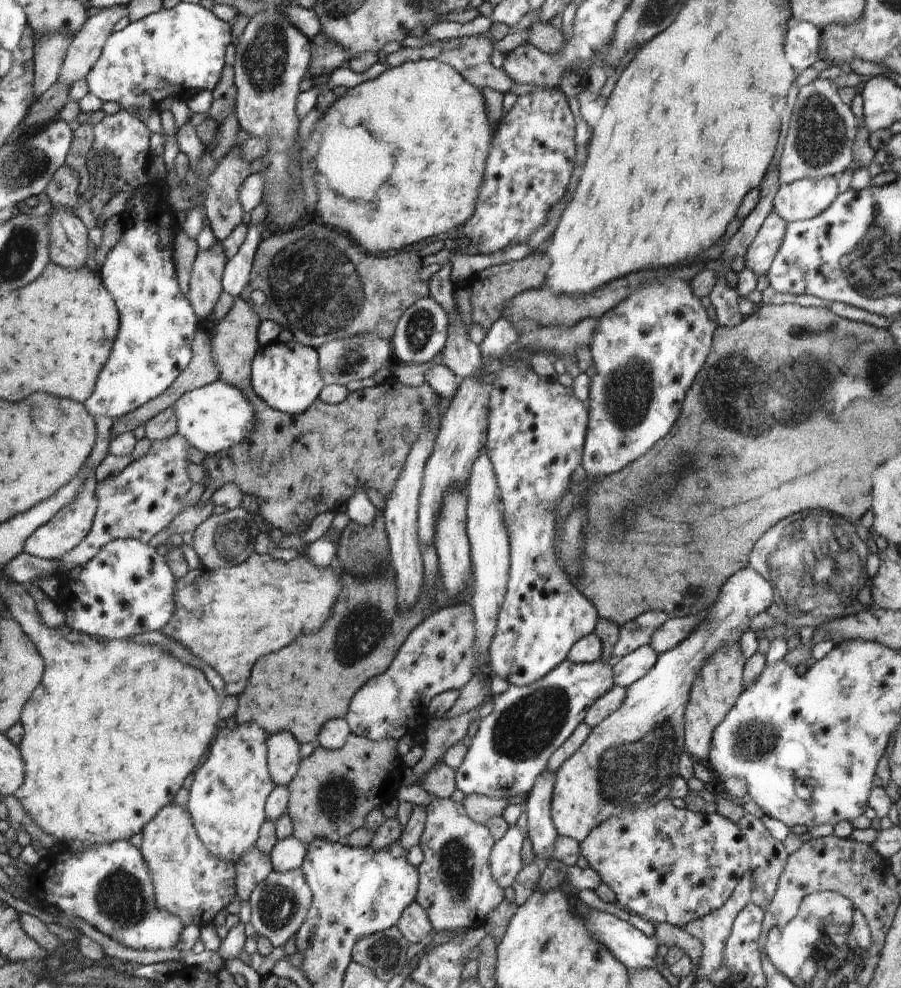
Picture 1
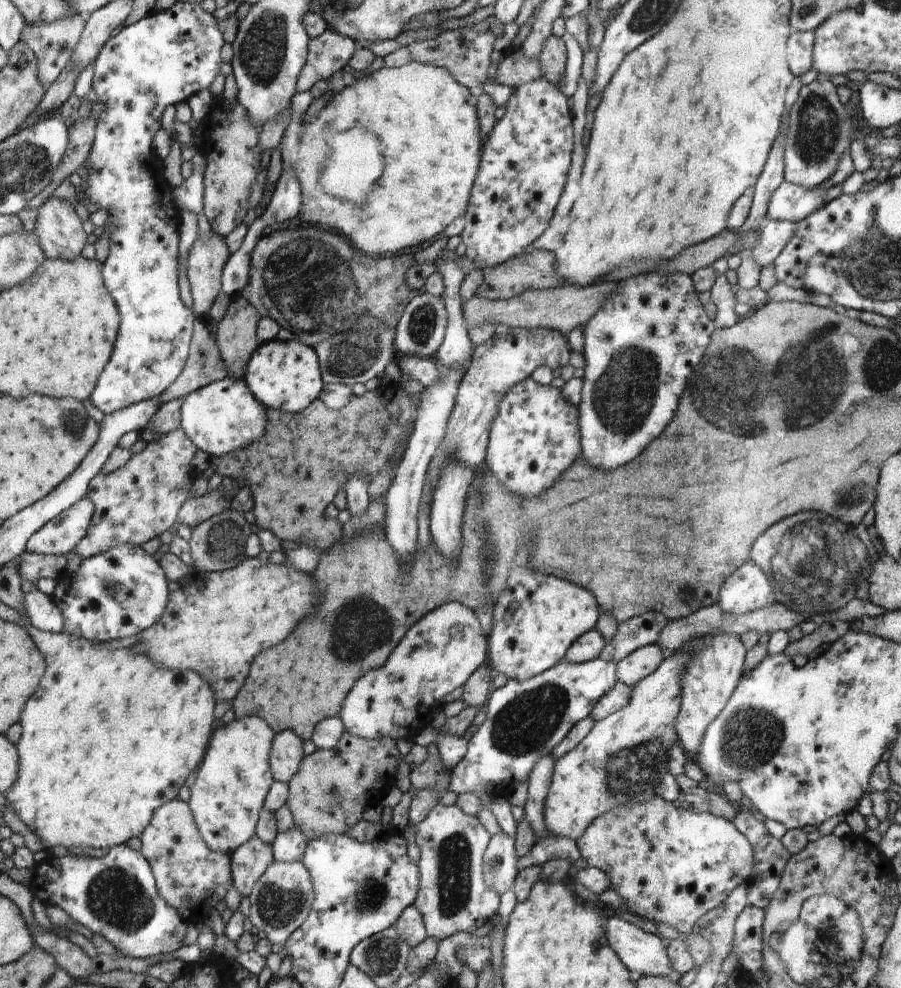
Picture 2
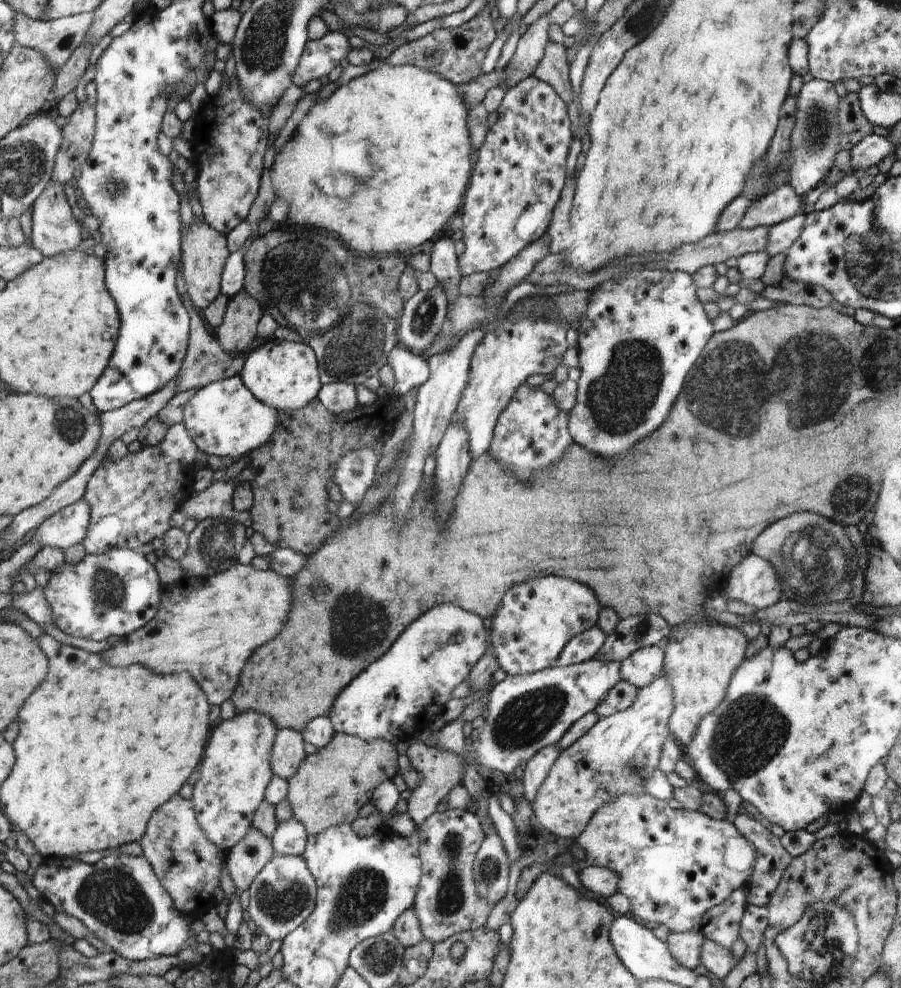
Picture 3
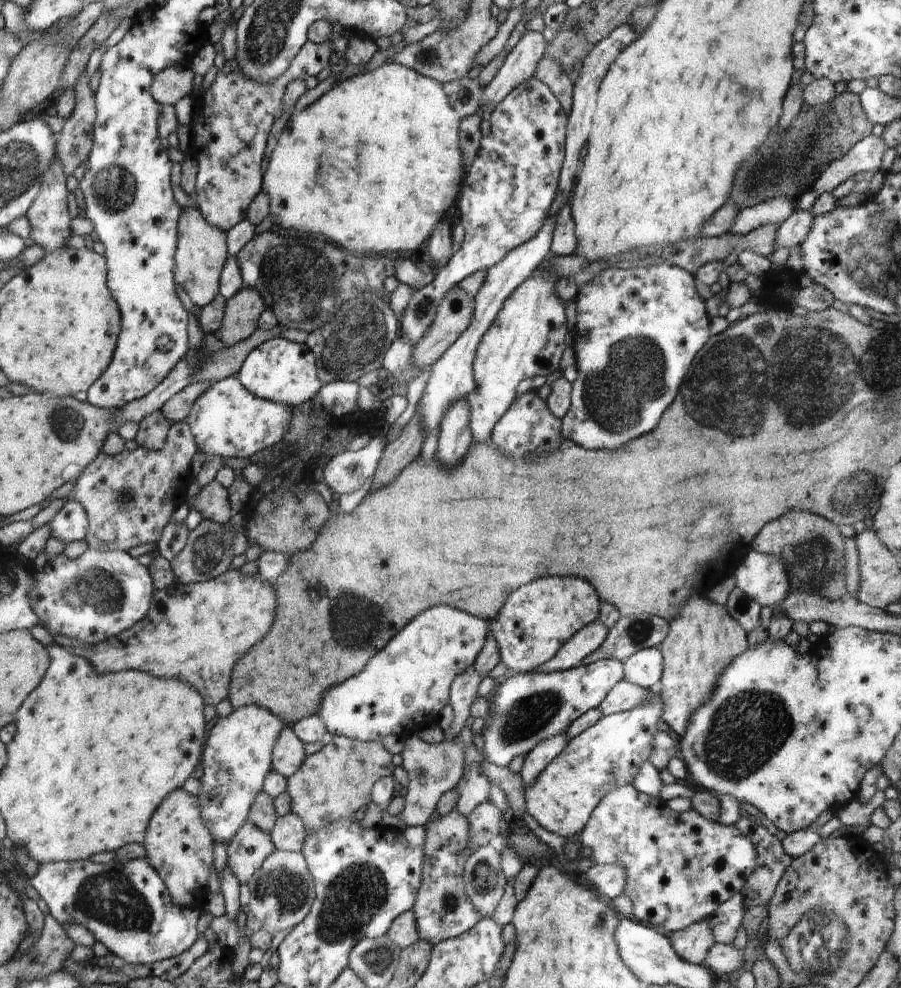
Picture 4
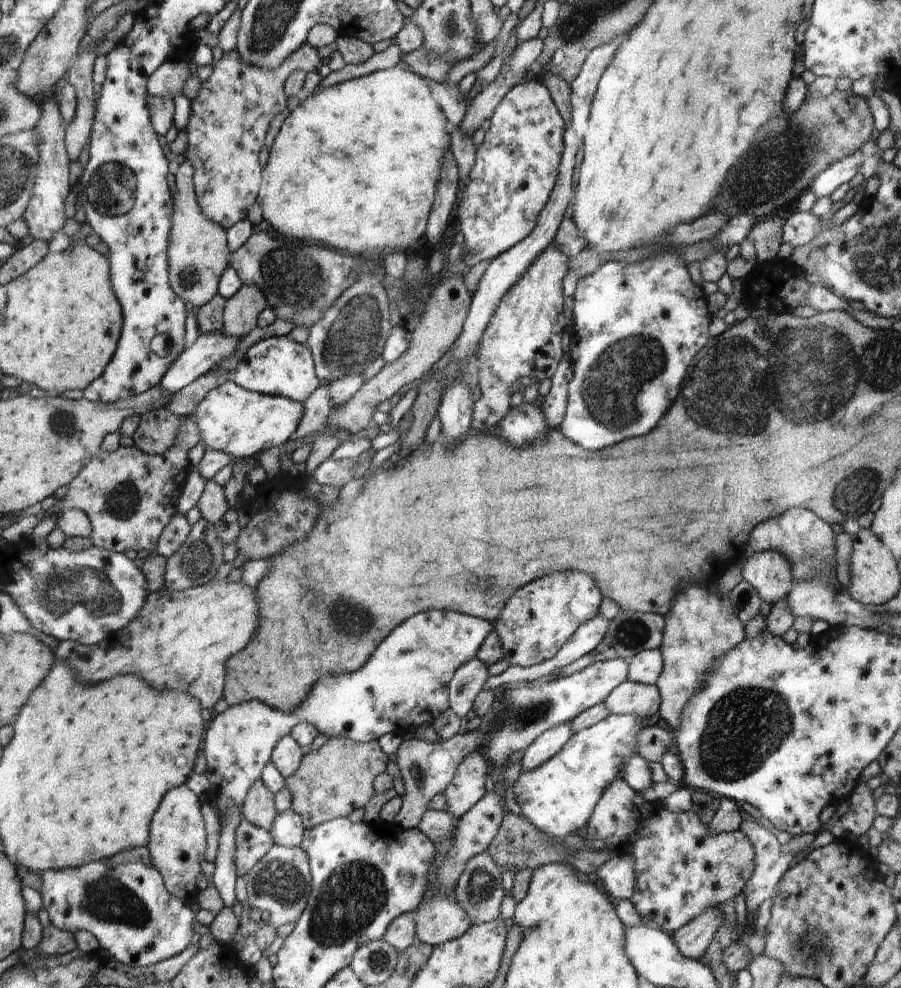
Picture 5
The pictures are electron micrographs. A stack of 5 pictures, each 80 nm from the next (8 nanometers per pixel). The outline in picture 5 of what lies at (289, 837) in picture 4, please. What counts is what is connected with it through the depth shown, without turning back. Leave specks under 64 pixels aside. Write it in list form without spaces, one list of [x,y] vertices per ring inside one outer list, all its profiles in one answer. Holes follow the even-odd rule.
[[[290,808],[277,813],[269,831],[274,844],[300,847],[305,829],[301,816]]]

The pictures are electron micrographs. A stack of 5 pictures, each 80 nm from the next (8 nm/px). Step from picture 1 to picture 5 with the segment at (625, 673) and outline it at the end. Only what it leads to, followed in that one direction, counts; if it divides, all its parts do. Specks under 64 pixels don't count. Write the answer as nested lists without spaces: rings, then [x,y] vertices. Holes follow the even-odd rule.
[[[660,649],[640,651],[629,661],[628,680],[647,685],[656,685],[664,670]]]

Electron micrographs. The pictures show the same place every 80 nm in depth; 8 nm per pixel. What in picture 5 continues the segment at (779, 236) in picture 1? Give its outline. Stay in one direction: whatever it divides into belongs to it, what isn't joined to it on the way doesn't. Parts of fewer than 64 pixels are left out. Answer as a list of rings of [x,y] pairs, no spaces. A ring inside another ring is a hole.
[[[797,211],[791,214],[783,226],[783,242],[789,242],[794,247],[810,244],[821,234],[821,222],[822,218],[810,211]]]

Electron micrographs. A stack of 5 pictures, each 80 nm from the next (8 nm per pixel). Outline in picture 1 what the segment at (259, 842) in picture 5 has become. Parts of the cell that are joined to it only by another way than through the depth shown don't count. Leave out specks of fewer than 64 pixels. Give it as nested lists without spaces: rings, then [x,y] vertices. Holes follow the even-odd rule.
[[[254,843],[241,859],[237,860],[237,892],[241,901],[248,901],[252,890],[273,871],[273,862],[268,853],[261,853]]]

